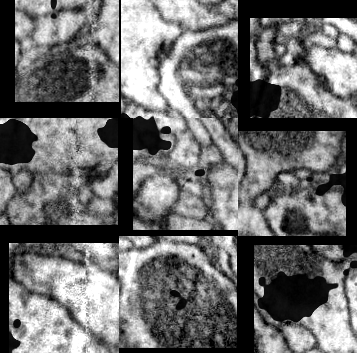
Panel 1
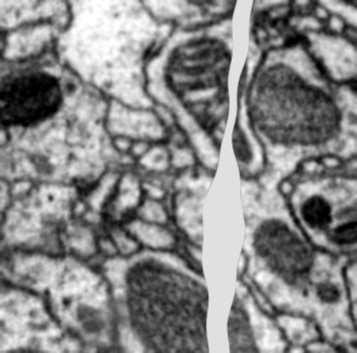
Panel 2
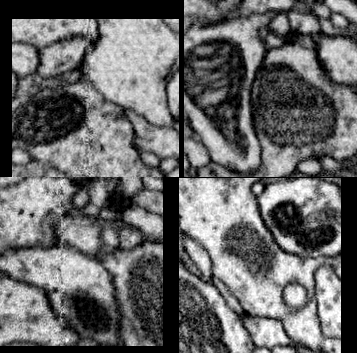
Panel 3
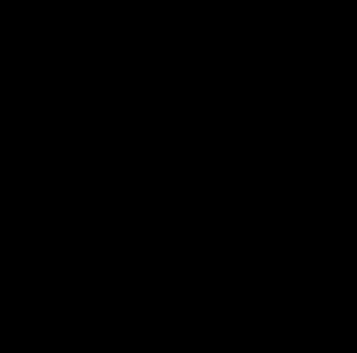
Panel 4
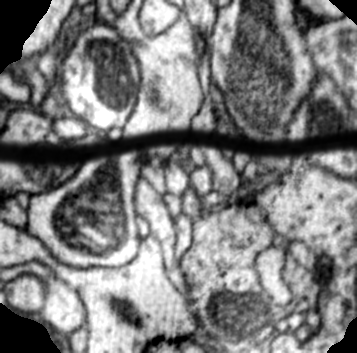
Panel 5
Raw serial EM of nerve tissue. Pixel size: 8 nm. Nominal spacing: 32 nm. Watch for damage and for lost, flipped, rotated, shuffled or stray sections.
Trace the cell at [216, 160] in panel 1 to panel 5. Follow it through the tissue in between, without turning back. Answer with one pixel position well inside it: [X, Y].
[154, 170]

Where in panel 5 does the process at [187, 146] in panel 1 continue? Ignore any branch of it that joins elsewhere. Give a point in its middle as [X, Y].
[176, 179]

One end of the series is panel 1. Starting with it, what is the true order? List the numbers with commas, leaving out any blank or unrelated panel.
1, 2, 3, 5

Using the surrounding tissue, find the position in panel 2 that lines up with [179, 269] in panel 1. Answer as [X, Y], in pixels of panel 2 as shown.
[164, 274]

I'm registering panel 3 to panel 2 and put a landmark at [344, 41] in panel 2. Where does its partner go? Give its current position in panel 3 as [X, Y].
[346, 41]

